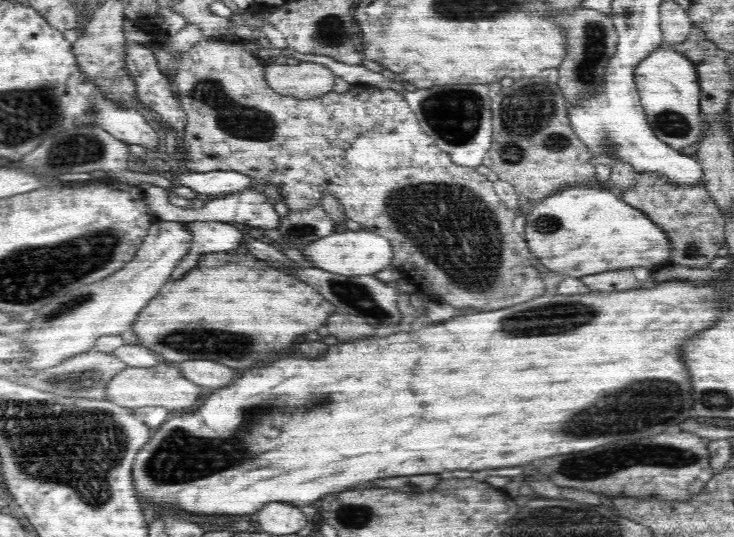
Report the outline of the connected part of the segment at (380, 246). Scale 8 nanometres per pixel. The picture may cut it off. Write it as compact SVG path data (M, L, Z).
M338 229L324 238L310 242L310 246L306 248L302 246L299 249L314 267L344 276L373 275L379 270L390 268L391 260L394 259L394 249L386 238L362 229L357 231Z

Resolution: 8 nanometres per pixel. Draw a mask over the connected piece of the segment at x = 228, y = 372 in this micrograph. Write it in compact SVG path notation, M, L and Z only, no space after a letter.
M189 360L178 365L183 377L198 386L222 388L234 382L236 378L236 372L232 368L210 360Z

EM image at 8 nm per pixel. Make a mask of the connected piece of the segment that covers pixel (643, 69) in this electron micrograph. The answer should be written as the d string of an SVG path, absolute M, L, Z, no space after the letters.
M662 44L650 52L634 70L641 105L654 134L677 151L693 151L702 134L700 85L694 65L684 54Z

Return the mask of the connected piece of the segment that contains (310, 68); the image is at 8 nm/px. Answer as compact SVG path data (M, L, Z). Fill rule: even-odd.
M311 62L296 65L266 63L263 73L274 92L297 99L316 98L332 91L336 78L326 66Z

